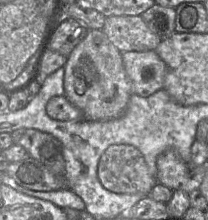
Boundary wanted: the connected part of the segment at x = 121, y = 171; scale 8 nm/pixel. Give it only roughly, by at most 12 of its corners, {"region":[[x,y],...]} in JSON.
{"region":[[113,144],[98,179],[110,192],[149,195],[158,183],[142,153]]}

